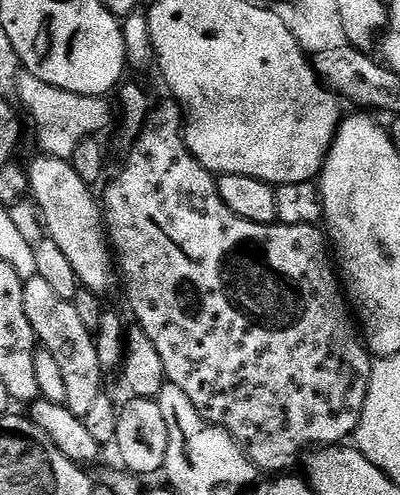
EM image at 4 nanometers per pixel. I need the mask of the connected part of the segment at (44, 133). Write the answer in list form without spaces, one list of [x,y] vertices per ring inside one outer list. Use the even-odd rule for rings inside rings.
[[[22,71],[17,78],[19,103],[30,114],[37,130],[39,148],[48,158],[73,159],[76,148],[85,139],[95,137],[112,122],[112,108],[107,97],[88,97],[45,84],[35,74]]]

